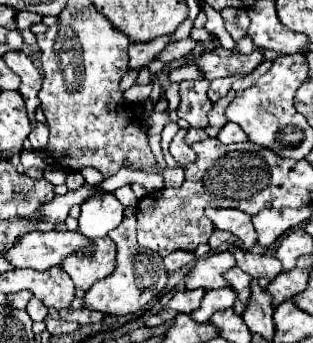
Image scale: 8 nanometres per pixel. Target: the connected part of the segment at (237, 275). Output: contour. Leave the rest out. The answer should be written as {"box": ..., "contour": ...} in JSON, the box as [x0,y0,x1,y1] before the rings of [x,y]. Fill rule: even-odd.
{"box":[225,267,251,315],"contour":[[[233,267],[231,271],[227,271],[225,279],[231,285],[231,289],[235,289],[235,293],[237,293],[237,301],[235,301],[233,311],[237,315],[241,315],[243,309],[245,309],[245,305],[247,305],[247,299],[249,299],[249,283],[251,283],[251,277],[245,271],[241,271],[239,267]]]}

